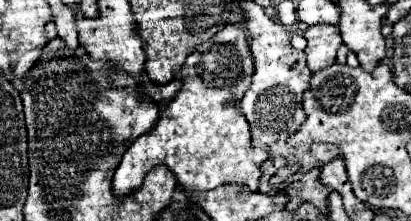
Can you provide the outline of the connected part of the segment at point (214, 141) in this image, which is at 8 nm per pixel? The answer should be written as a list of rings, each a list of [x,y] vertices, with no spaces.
[[[242,24],[224,26],[186,58],[180,92],[160,112],[156,126],[126,150],[112,180],[114,196],[126,198],[138,192],[144,176],[158,164],[168,166],[186,192],[214,190],[222,184],[240,184],[250,192],[258,190],[260,166],[268,160],[268,154],[252,148],[248,120],[240,112],[240,98],[252,80],[252,54],[242,28]]]

